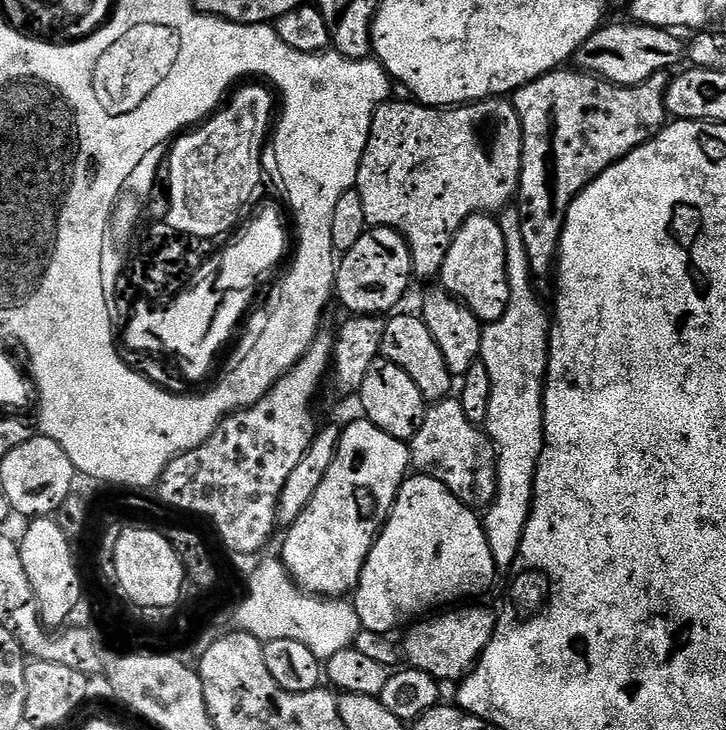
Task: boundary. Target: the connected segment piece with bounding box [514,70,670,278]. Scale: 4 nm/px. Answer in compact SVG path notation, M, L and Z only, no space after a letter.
M568 70L548 72L514 93L516 113L522 122L522 170L518 193L522 242L526 242L526 258L530 258L530 270L536 278L553 275L564 219L574 197L607 168L626 158L626 154L657 136L669 119L668 107L664 104L670 83L668 72L654 74L646 82L634 86L618 86L591 72L564 71Z

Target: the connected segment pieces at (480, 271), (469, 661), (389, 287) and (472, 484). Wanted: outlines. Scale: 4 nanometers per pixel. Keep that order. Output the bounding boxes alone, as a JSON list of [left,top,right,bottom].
[[438,214,510,325],[402,606,497,682],[334,227,414,316],[410,399,496,510]]

